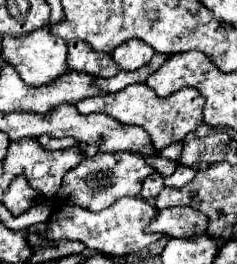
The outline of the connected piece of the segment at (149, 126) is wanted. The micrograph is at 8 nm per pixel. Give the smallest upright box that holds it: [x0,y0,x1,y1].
[76,84,204,150]

